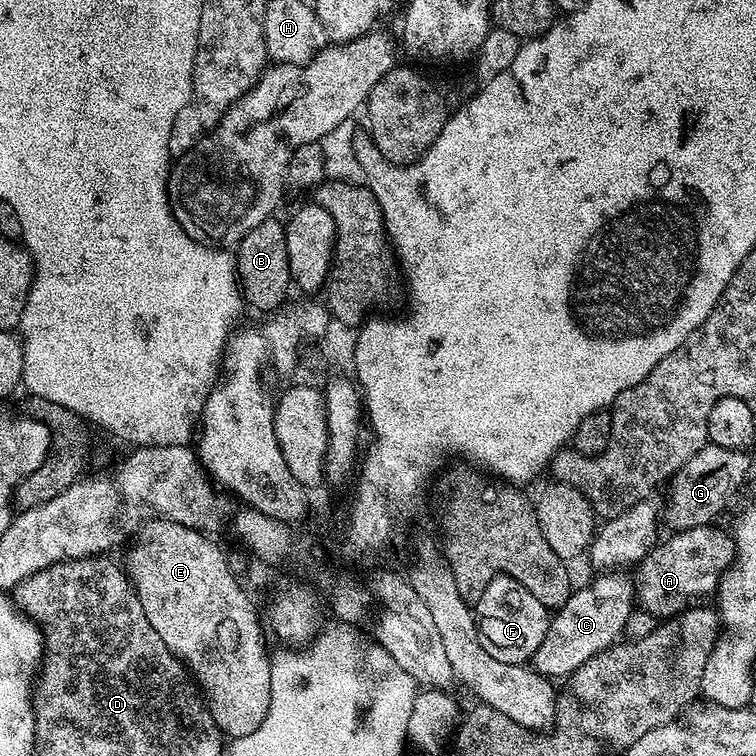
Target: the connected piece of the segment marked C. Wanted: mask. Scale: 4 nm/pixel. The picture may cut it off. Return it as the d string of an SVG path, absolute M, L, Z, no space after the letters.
M620 570L605 571L597 575L597 580L589 582L585 588L577 587L572 596L555 609L548 622L548 633L542 638L542 646L532 656L530 667L533 672L549 678L567 678L578 670L594 654L611 648L624 636L626 618L636 604L636 585L631 575L623 576Z

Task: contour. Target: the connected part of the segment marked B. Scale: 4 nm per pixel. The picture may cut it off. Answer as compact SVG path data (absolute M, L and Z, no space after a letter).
M273 218L254 226L254 230L250 230L250 234L246 234L246 238L242 238L234 248L240 295L249 309L257 308L263 314L271 314L283 308L289 299L288 288L293 287L290 258L286 254L284 224L278 220Z

